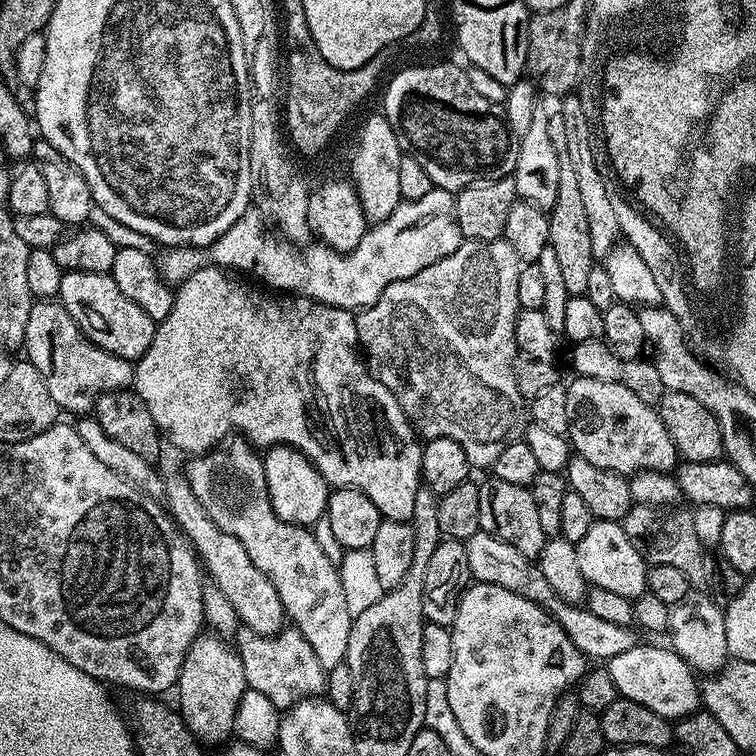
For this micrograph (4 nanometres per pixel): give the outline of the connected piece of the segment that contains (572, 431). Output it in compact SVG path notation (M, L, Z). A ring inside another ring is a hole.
M576 376L573 381L573 384L567 385L570 406L570 426L567 437L575 455L586 458L586 462L594 462L594 466L620 472L629 478L635 476L637 472L671 473L677 467L676 447L662 422L659 411L653 405L642 402L642 398L634 394L634 390L626 390L626 386L620 380L598 382L598 378Z

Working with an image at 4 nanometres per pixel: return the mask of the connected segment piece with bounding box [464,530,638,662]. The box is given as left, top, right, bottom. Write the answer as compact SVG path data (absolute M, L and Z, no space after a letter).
M481 530L470 539L464 541L466 554L470 558L470 574L473 581L478 584L489 584L490 586L502 586L502 590L510 590L510 594L518 594L548 611L552 619L557 620L566 630L570 642L578 646L578 650L589 661L607 662L614 658L614 654L626 654L638 642L638 636L632 628L623 628L595 614L590 614L587 607L576 604L567 604L562 598L554 594L554 586L546 582L539 563L533 557L521 554L515 546L510 546L502 538Z

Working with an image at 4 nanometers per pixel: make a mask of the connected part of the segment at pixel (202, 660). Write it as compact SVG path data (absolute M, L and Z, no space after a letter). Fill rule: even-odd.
M215 634L197 636L182 662L178 681L178 711L184 725L193 732L201 745L223 745L229 739L227 736L231 737L235 733L238 706L248 689L246 670L242 670L239 651L227 639Z

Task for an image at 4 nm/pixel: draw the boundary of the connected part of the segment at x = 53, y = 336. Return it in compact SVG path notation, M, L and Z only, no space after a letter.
M55 299L33 303L30 318L26 318L26 334L23 351L26 359L44 376L46 390L50 390L50 398L54 398L57 409L76 414L88 414L95 409L96 400L102 394L131 389L136 378L133 361L118 358L118 354L110 354L99 348L70 318L63 304Z

